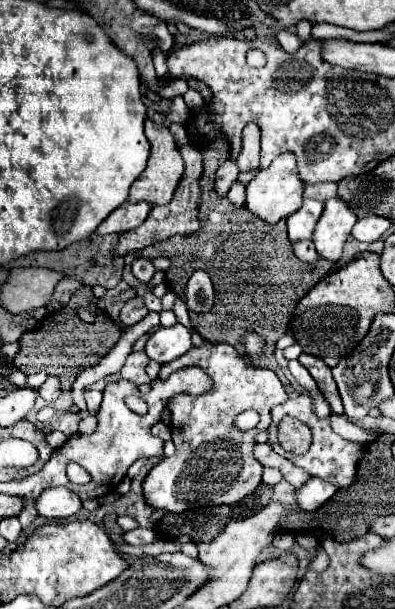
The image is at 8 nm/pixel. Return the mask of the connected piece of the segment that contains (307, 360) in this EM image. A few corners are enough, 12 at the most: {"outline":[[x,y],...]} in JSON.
{"outline":[[299,355],[333,413],[343,403],[331,369],[313,355]]}

